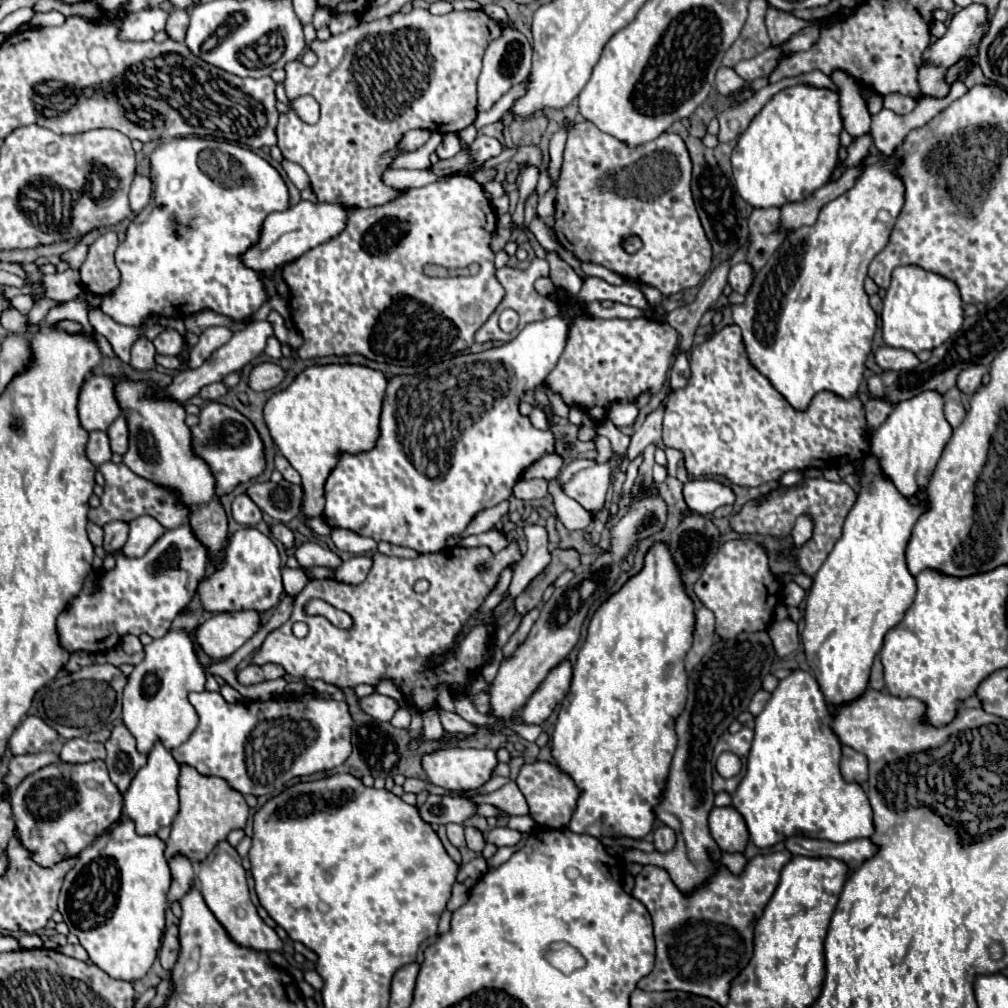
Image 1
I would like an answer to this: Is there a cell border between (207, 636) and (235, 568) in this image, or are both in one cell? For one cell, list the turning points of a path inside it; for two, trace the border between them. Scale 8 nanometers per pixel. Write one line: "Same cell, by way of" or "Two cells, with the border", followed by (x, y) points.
Two cells, with the border (219, 613), (244, 610), (257, 610), (261, 613)

